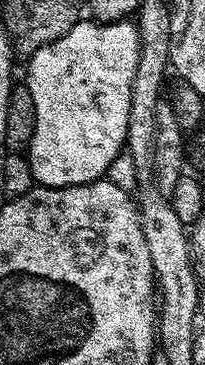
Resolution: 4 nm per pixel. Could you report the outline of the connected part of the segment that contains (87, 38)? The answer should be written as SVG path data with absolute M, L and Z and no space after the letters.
M92 18L81 19L73 28L66 30L62 38L42 46L30 57L27 57L28 77L26 83L30 90L30 98L34 98L36 107L36 121L34 122L34 138L27 150L27 158L30 162L33 181L42 188L65 188L66 186L78 186L89 184L95 180L107 177L110 162L118 158L120 152L125 151L126 122L130 122L130 90L134 86L134 70L138 70L138 58L140 57L140 35L135 23L131 19L122 19L112 23L97 23Z

